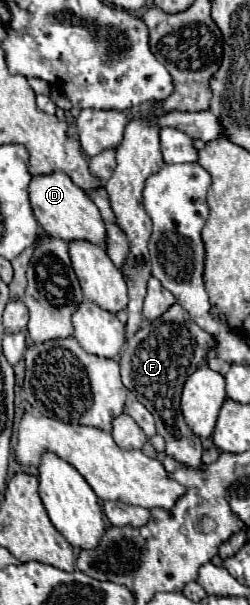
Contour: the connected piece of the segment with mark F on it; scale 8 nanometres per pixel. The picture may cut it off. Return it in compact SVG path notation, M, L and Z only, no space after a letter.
M177 302L155 322L145 324L129 342L121 356L121 376L123 384L137 396L147 410L155 416L157 422L157 434L165 438L165 452L167 456L197 468L201 466L201 454L203 446L201 440L193 434L193 430L187 426L183 414L181 414L181 390L189 374L195 372L201 360L205 360L207 352L215 348L215 336L201 330L195 320L179 306Z

